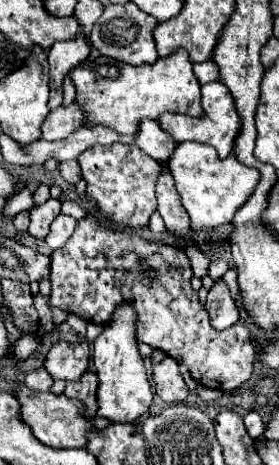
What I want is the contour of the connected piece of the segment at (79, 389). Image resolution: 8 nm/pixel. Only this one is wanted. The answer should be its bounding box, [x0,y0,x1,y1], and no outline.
[63,371,97,417]

